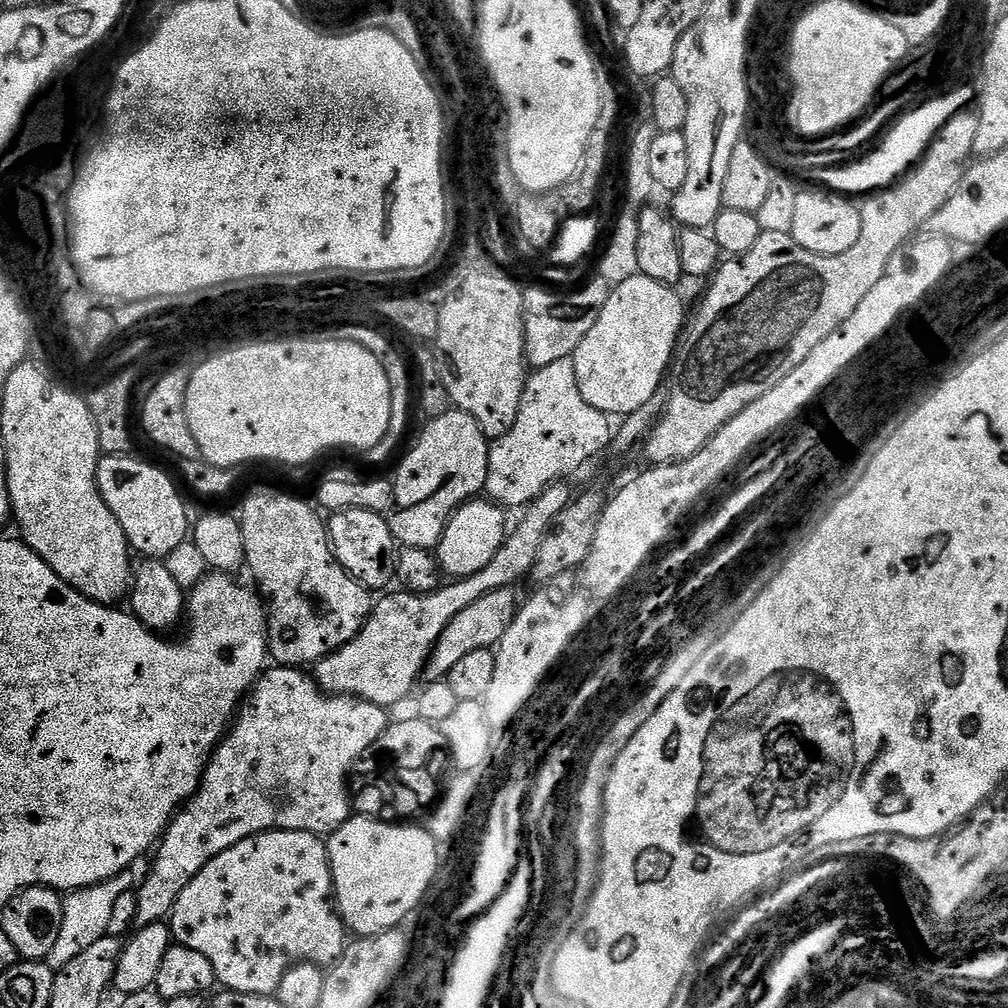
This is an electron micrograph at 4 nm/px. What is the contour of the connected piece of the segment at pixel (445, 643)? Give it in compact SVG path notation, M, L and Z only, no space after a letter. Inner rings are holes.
M515 587L499 588L478 598L474 606L466 606L466 610L462 610L462 614L458 614L458 618L454 618L454 622L450 622L446 630L442 630L440 641L432 648L432 655L428 657L428 663L424 665L423 679L428 682L443 680L448 677L450 670L454 670L459 660L466 658L466 654L483 648L495 649L517 614L516 591Z

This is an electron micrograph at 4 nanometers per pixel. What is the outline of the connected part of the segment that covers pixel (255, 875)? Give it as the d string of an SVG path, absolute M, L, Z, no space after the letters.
M260 832L257 836L251 836L230 846L230 850L222 850L222 854L211 860L197 876L193 876L190 886L186 886L186 890L178 894L178 902L172 908L170 927L172 939L176 944L186 946L190 950L198 950L198 954L203 954L210 961L210 966L214 966L217 981L227 991L241 992L247 996L271 997L278 990L286 970L290 970L294 962L311 962L321 966L334 965L345 950L346 929L332 891L332 867L327 843L321 837L309 832Z

